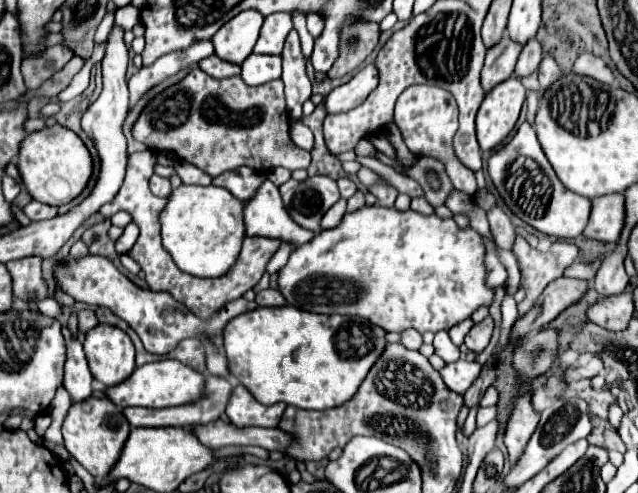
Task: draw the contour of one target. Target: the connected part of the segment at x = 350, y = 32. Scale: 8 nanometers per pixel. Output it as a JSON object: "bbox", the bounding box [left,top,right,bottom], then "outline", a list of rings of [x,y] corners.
{"bbox":[328,23,380,79],"outline":[[[352,23],[342,29],[340,57],[328,71],[328,77],[338,79],[350,71],[354,71],[376,47],[380,35],[378,23]]]}

